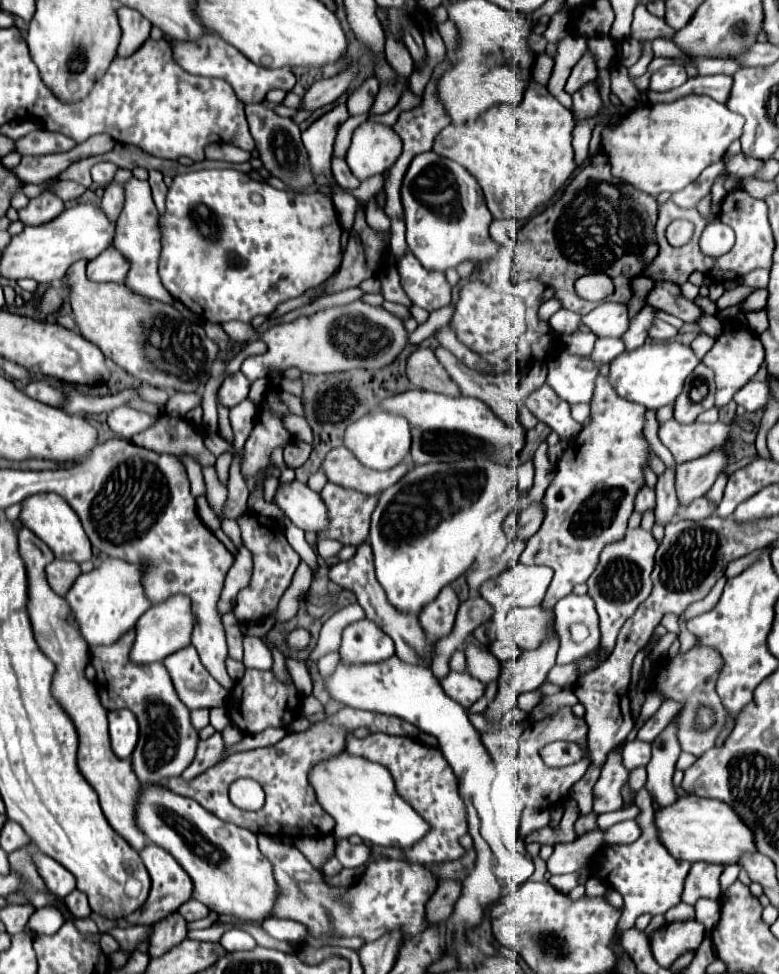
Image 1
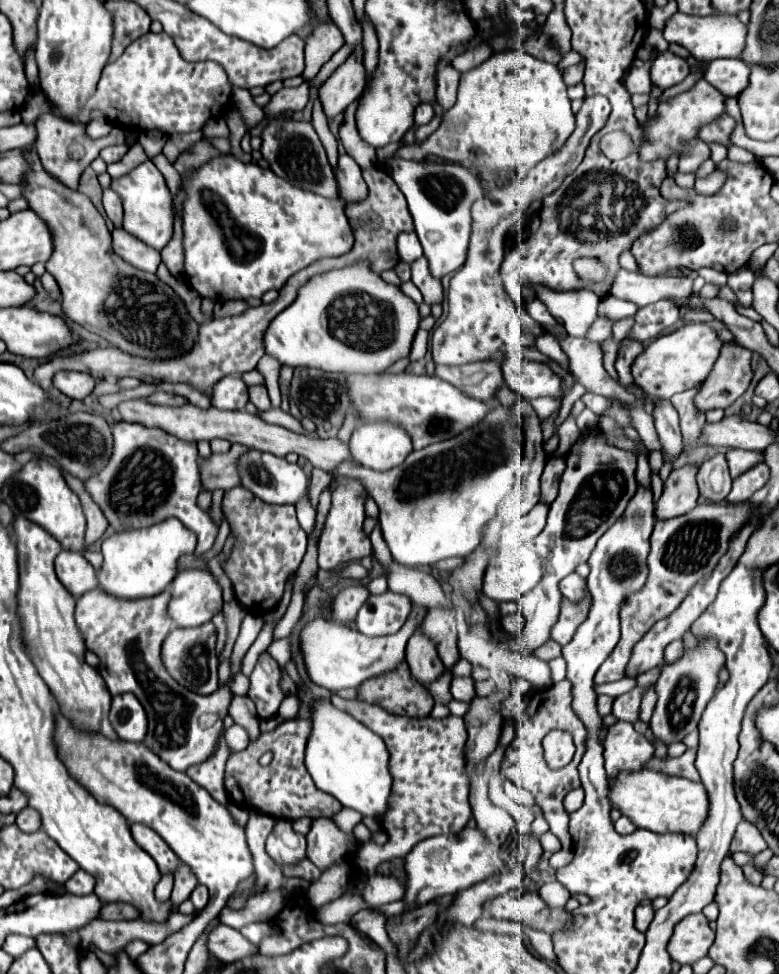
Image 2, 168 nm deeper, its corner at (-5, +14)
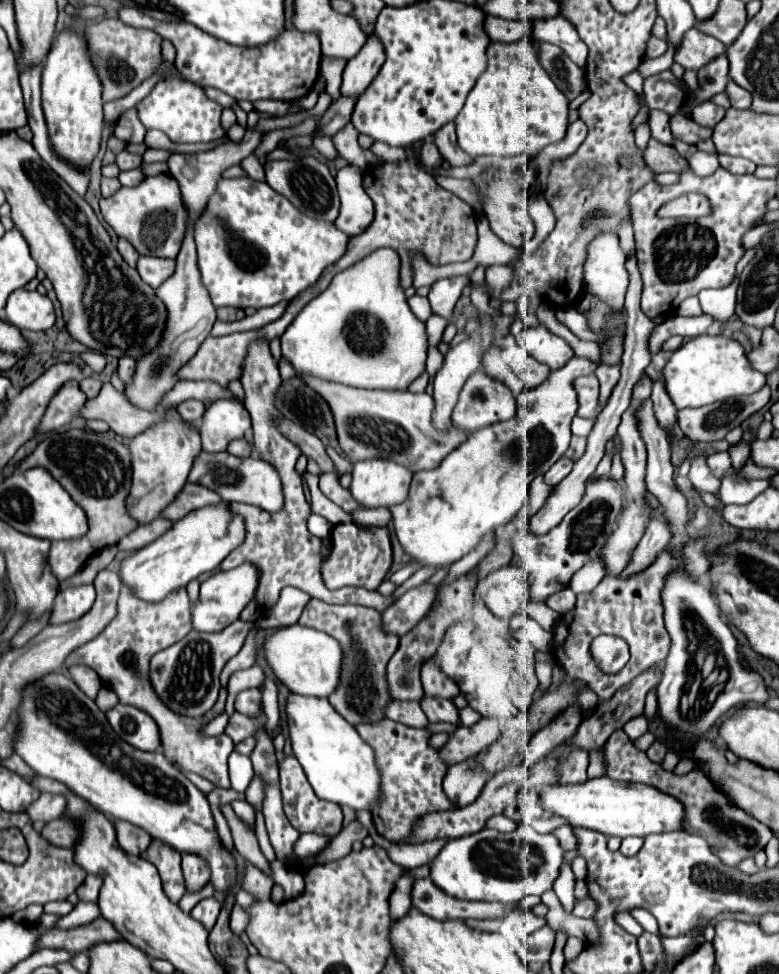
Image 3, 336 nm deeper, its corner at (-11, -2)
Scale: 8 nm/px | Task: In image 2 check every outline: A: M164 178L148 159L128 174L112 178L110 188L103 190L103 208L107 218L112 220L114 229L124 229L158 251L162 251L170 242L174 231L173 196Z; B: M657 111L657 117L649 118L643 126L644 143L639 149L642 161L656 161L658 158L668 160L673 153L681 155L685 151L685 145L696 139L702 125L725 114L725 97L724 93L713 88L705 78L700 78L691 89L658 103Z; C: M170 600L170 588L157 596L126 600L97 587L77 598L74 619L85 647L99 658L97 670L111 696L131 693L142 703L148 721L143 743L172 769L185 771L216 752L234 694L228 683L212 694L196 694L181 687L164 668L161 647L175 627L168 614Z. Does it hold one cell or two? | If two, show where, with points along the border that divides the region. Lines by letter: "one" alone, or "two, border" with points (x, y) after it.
A: two, border (109, 188), (119, 198), (122, 206), (123, 228)
B: one
C: one

